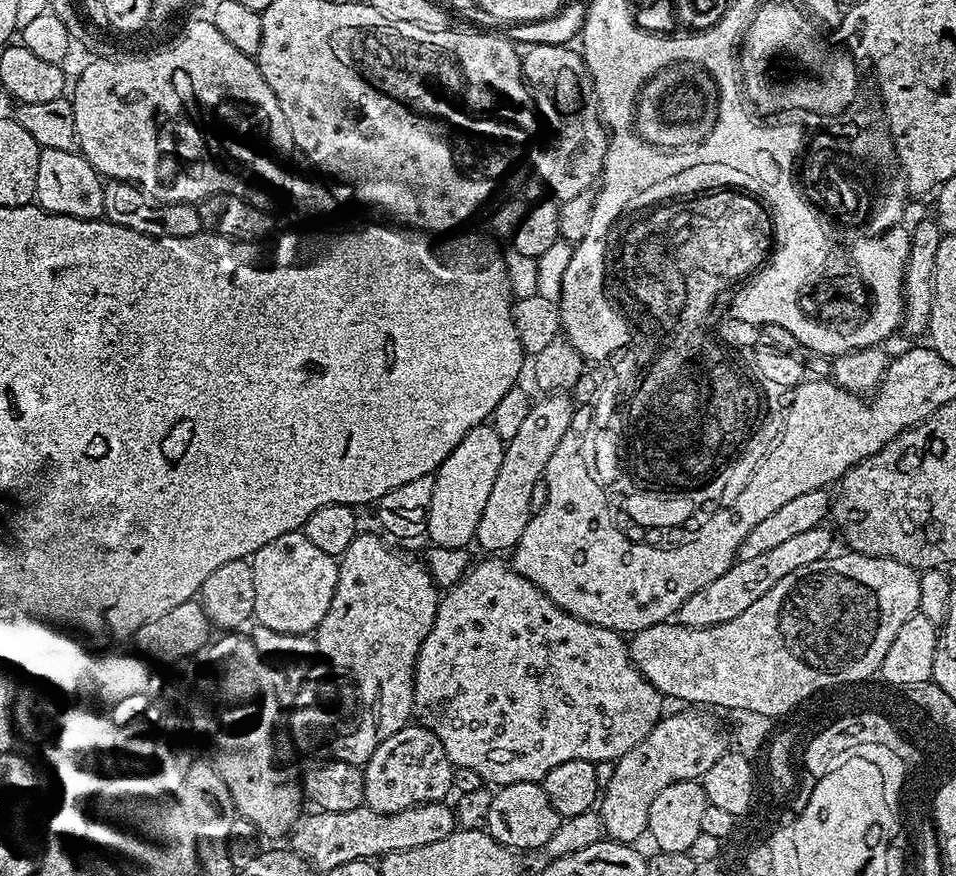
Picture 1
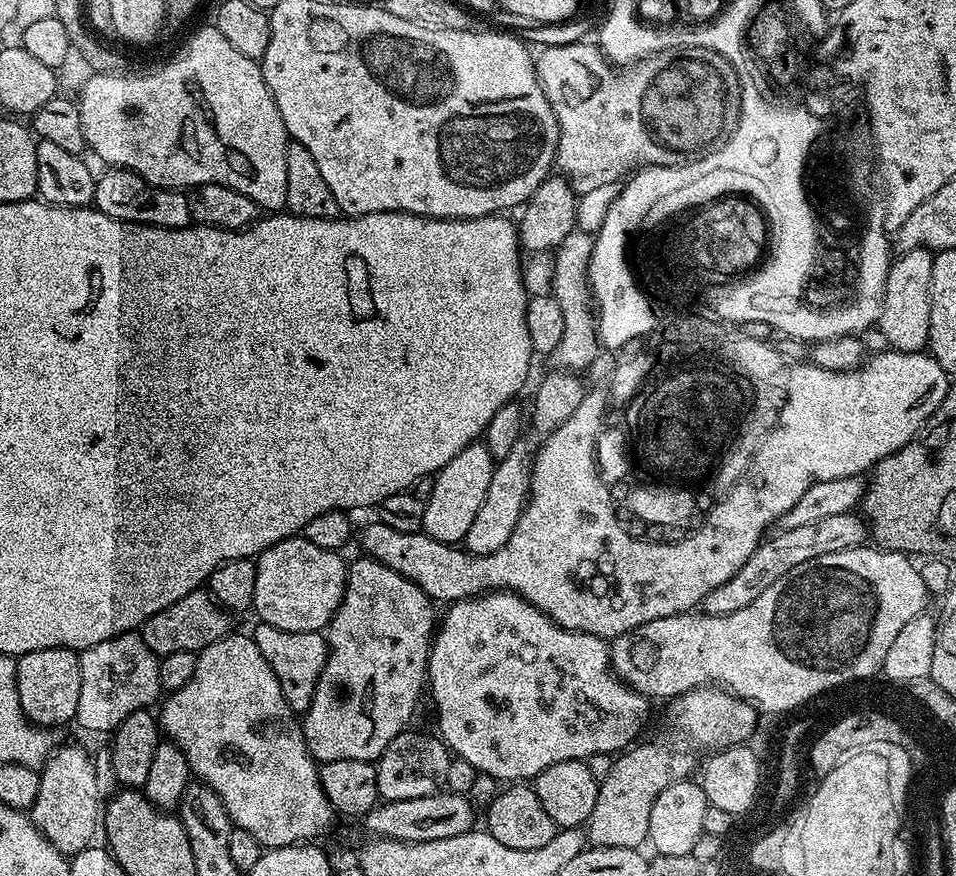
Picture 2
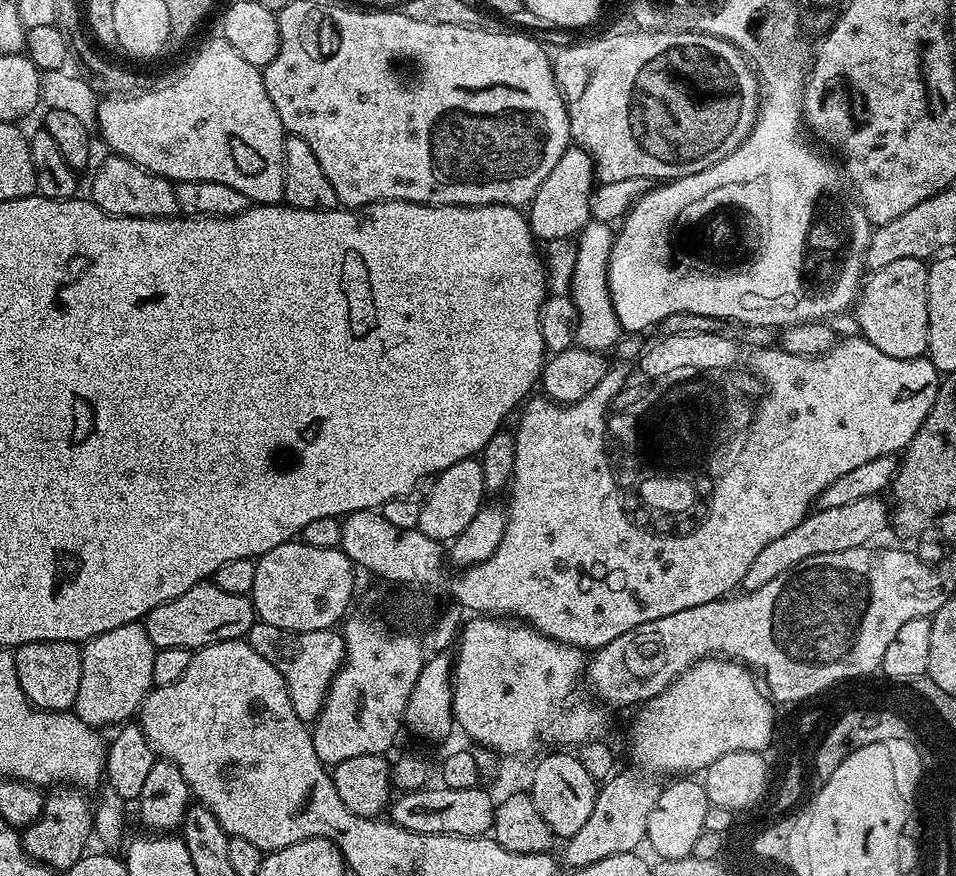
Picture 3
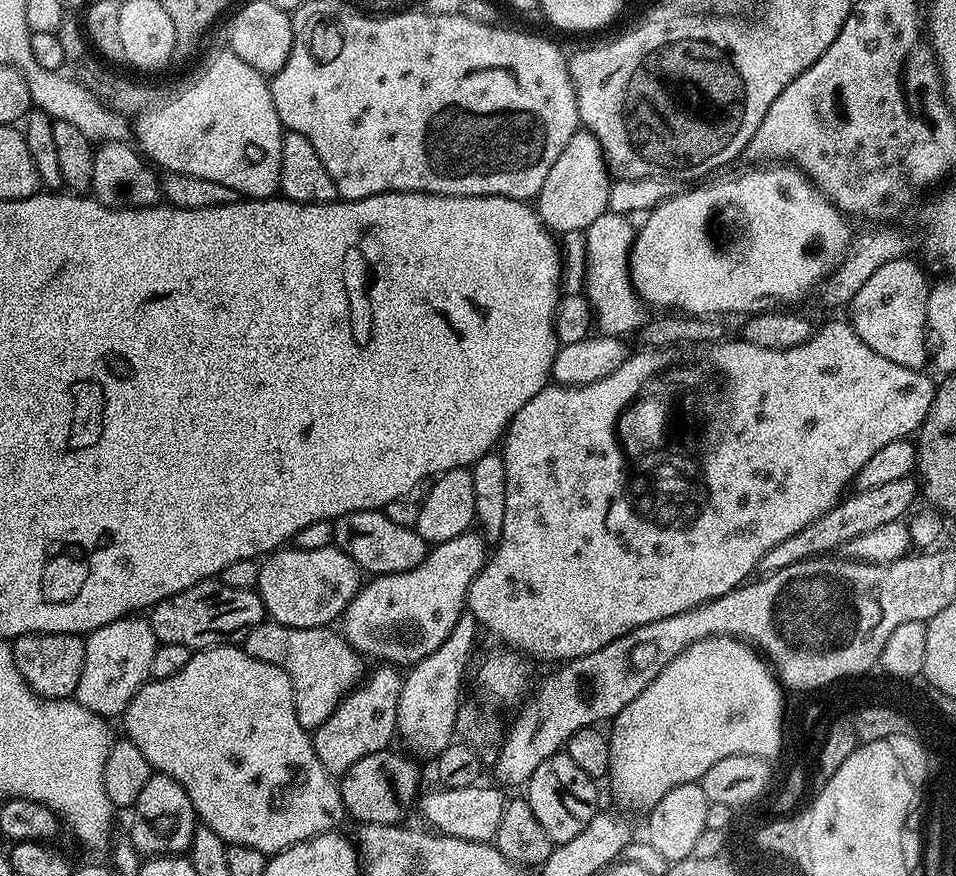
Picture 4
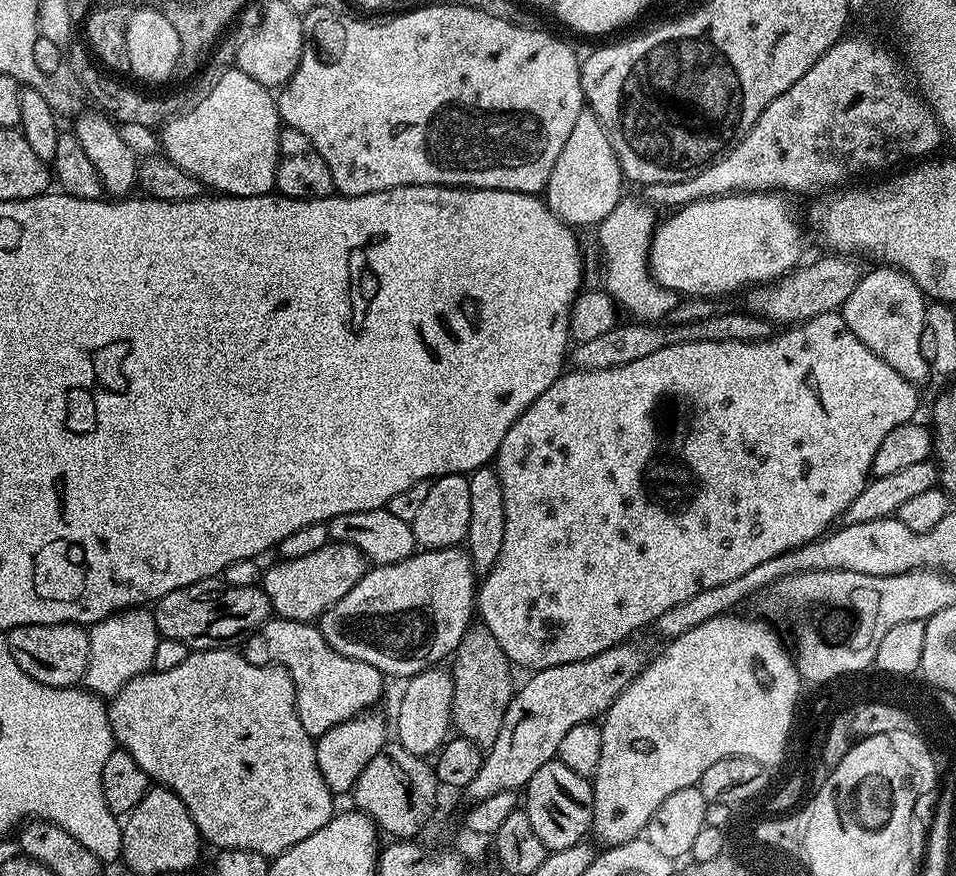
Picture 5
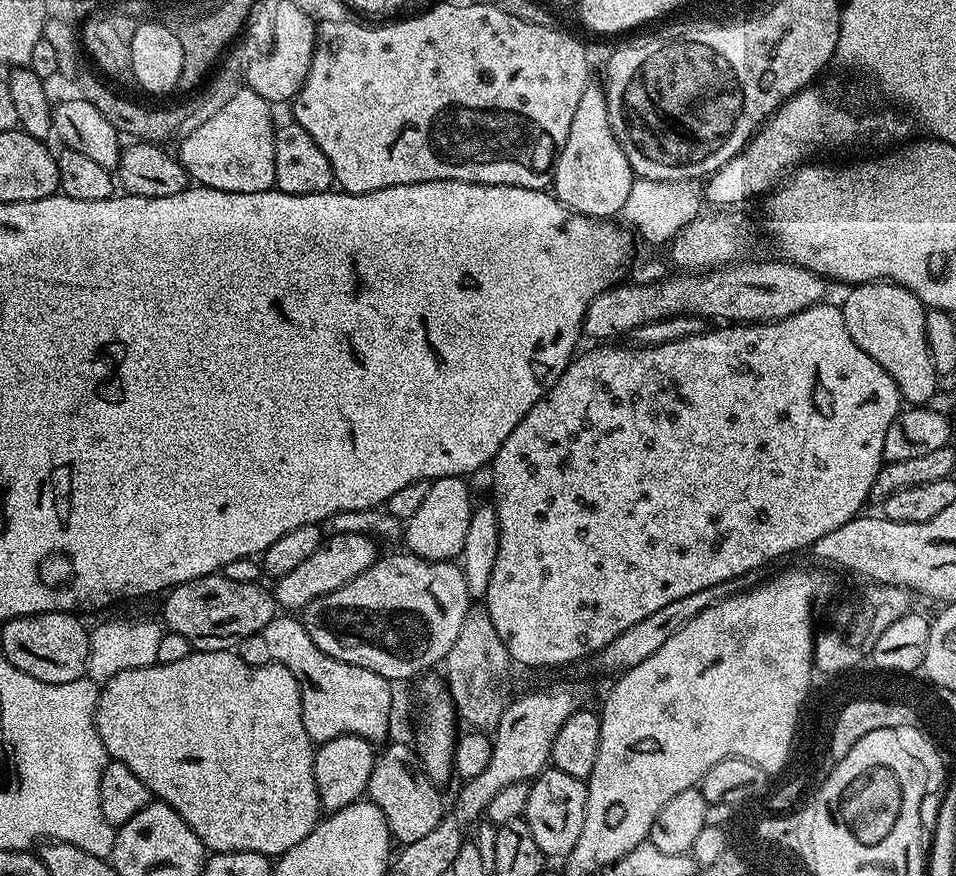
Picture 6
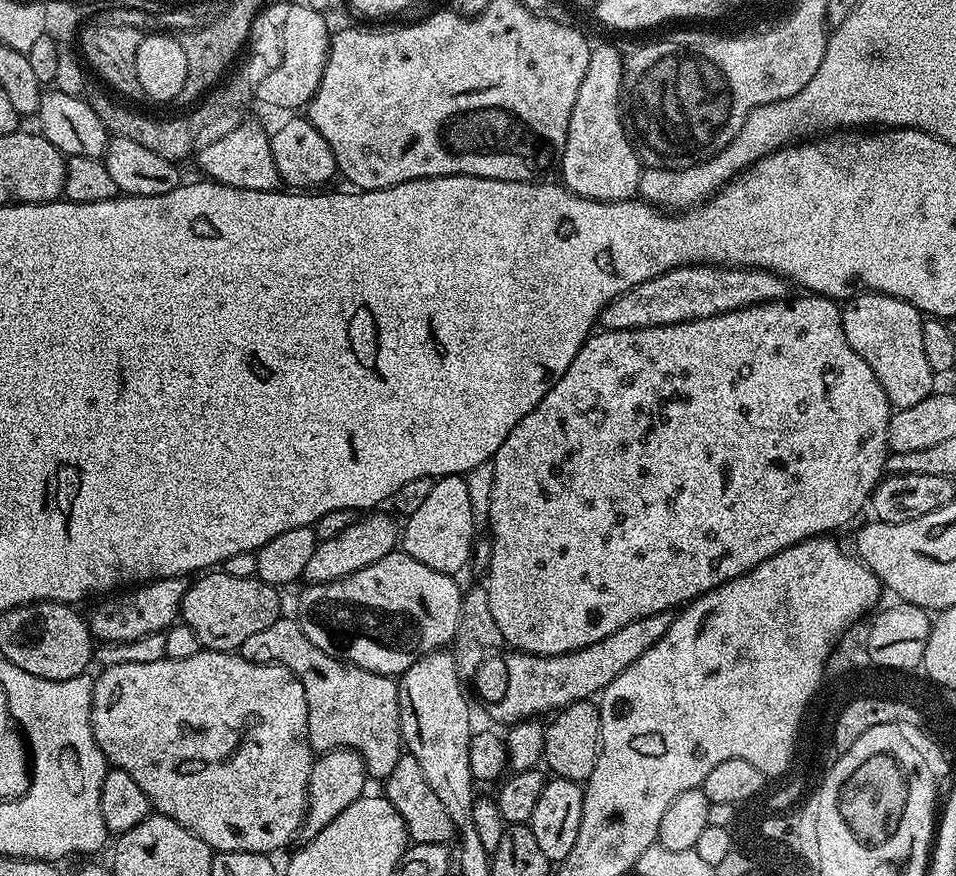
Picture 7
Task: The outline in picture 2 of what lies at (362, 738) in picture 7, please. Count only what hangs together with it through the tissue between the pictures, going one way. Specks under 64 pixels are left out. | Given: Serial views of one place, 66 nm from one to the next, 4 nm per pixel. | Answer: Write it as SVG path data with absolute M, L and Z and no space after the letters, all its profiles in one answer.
M257 623L256 629L250 632L258 650L262 650L262 658L270 662L270 670L278 678L278 686L282 686L282 694L292 711L303 714L308 711L314 698L314 690L328 657L328 641L323 631L318 632L283 632L269 624Z

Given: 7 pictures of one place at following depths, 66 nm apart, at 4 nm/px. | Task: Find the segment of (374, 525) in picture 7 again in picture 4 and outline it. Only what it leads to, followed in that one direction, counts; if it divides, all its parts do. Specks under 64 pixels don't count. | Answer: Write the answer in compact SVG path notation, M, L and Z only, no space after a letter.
M284 546L265 555L259 561L259 572L255 591L260 593L265 613L275 623L294 626L295 628L323 628L331 625L331 620L339 621L346 606L353 600L362 587L362 573L347 552L335 546L322 550L302 550L295 546Z

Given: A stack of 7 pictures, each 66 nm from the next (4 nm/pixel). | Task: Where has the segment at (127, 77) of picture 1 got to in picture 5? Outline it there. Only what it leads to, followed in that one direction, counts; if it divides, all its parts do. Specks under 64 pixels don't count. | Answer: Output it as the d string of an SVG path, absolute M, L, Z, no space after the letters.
M232 66L216 80L216 85L193 106L189 112L173 115L159 133L163 155L174 166L182 166L186 174L194 174L205 189L215 190L225 196L266 196L276 187L276 163L278 162L278 135L264 132L256 136L256 124L281 123L280 111L276 109L276 96L263 88L250 74L242 74Z

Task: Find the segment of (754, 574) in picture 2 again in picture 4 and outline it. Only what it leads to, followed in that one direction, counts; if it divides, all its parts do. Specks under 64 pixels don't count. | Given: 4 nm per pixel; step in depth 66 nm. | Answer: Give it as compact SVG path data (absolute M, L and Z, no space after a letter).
M903 476L883 486L874 486L874 490L853 491L826 514L822 514L822 518L798 530L798 534L790 534L786 542L778 542L774 550L760 559L759 571L764 574L777 572L786 566L794 566L794 562L799 560L811 560L835 553L832 552L835 548L836 551L843 549L844 544L850 542L850 538L858 538L858 534L870 534L870 530L878 530L878 526L886 526L895 520L903 521L913 511L912 503L916 496L918 500L918 484L912 476Z

